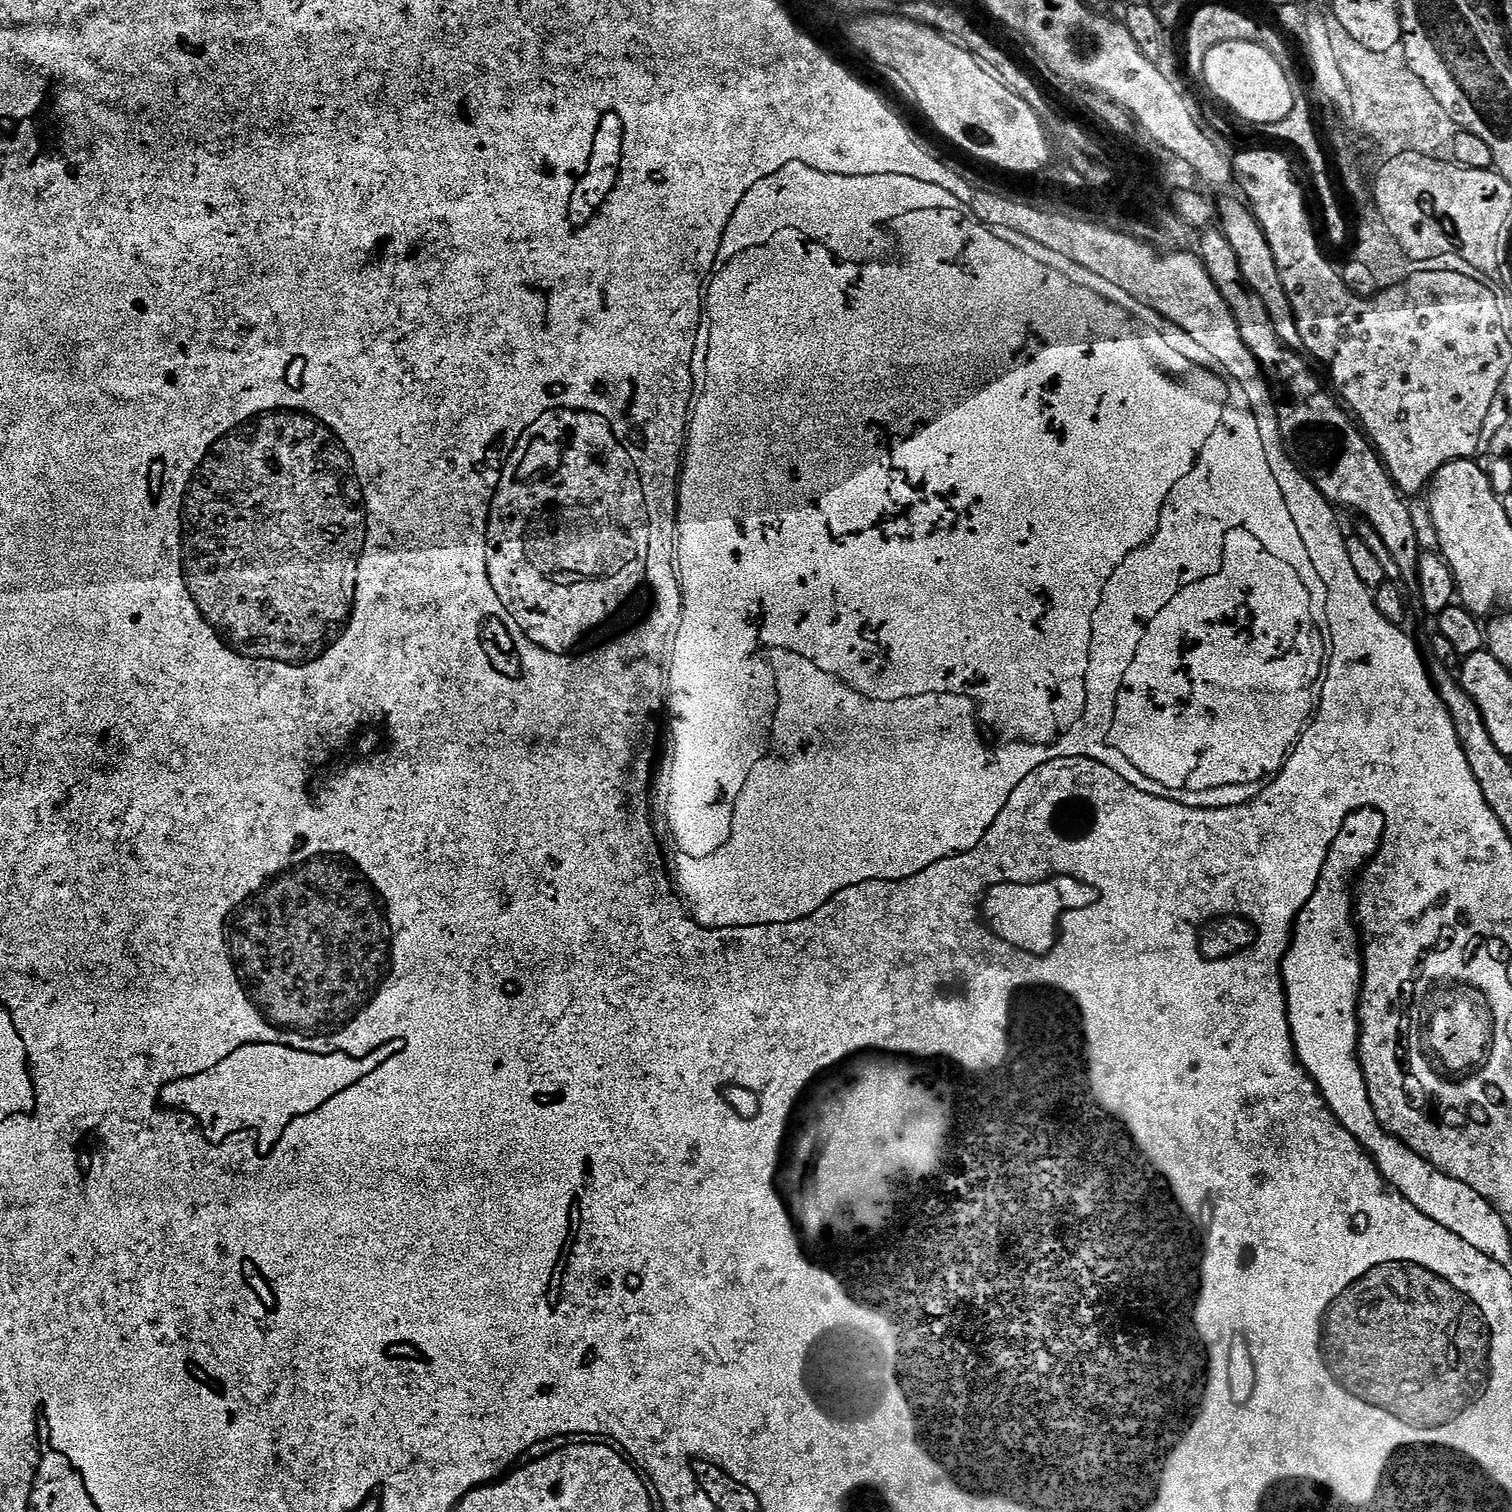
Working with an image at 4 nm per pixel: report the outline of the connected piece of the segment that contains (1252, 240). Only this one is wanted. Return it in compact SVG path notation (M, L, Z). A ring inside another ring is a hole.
M1221 199L1219 201L1218 227L1224 233L1226 242L1234 246L1234 254L1238 254L1238 264L1242 266L1244 277L1264 303L1264 309L1268 311L1268 316L1272 319L1272 325L1276 333L1280 335L1280 339L1289 346L1299 345L1302 340L1300 326L1296 321L1296 314L1292 309L1286 286L1282 284L1278 262L1274 260L1274 250L1270 248L1264 227L1256 221L1251 207L1243 199L1240 200L1223 201Z

